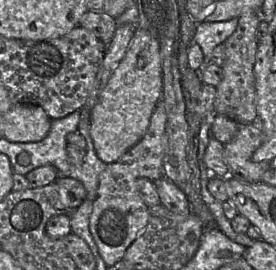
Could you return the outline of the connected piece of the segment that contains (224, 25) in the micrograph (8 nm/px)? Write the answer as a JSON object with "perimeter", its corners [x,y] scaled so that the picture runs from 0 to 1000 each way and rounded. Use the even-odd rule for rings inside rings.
{"perimeter":[[[859,67],[822,78],[739,78],[714,85],[699,159],[714,159],[739,204],[739,237],[757,233],[772,181],[808,163],[855,111]]]}

